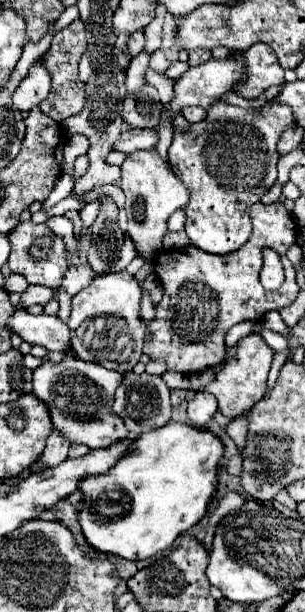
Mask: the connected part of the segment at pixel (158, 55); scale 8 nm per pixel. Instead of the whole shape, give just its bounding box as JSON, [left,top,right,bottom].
[150,50,169,72]

